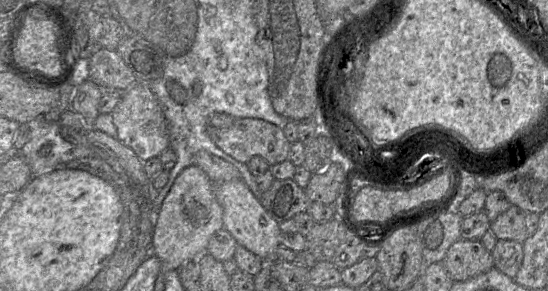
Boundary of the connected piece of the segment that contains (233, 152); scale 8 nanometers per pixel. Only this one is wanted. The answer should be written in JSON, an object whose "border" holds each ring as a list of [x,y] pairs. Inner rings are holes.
{"border":[[[235,118],[228,128],[214,128],[207,120],[207,132],[213,142],[235,160],[248,163],[254,156],[264,158],[272,166],[289,158],[291,143],[284,135],[283,129],[259,118]]]}

